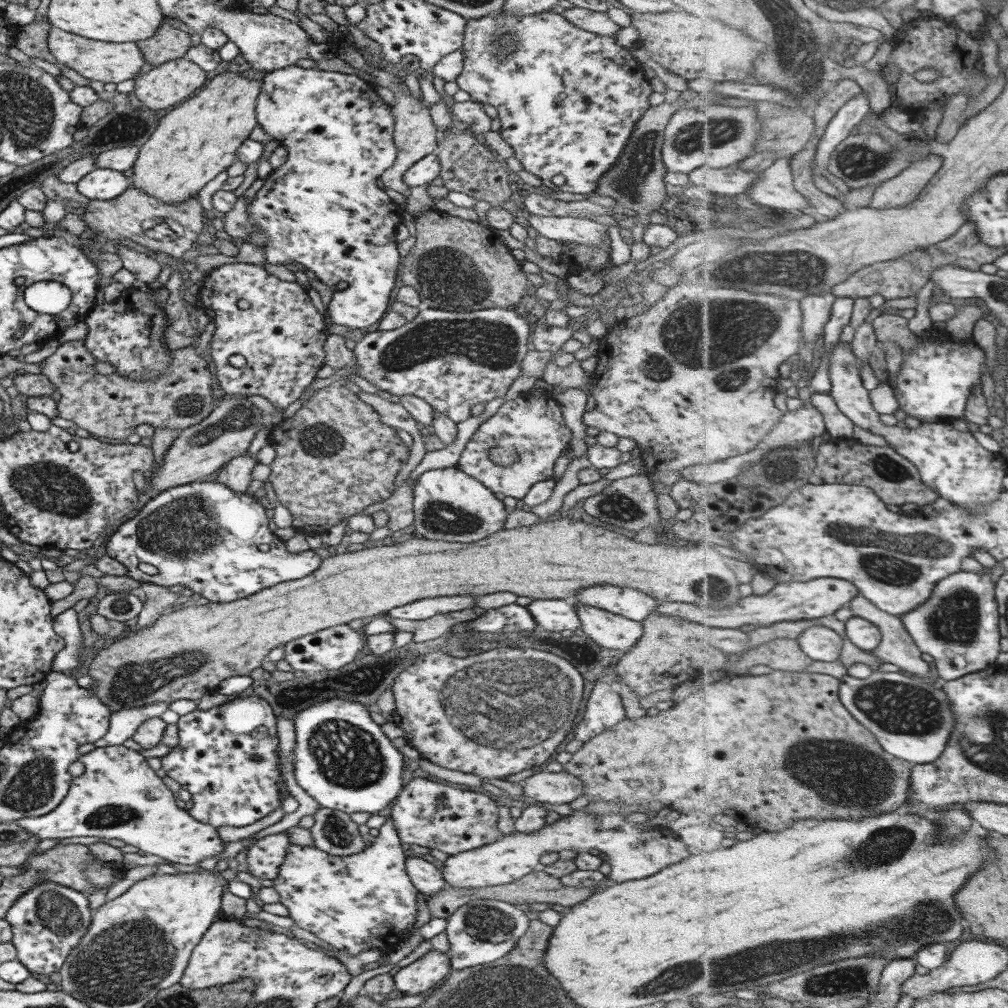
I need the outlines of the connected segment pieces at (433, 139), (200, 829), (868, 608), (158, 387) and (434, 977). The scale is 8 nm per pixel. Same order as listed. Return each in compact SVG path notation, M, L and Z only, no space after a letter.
M374 70L374 76L378 84L386 86L388 90L394 93L396 98L395 104L391 107L392 114L395 118L395 129L393 130L393 142L398 149L397 157L394 164L388 170L385 170L379 177L385 183L387 188L392 188L408 196L410 186L403 180L403 174L407 168L410 168L415 162L418 162L424 156L429 155L438 145L438 134L436 125L429 112L430 107L417 101L414 97L401 91L399 87L399 78L391 72L378 72Z
M124 745L96 747L92 752L79 756L84 765L84 773L71 780L71 785L62 802L52 812L44 816L30 816L13 822L30 834L46 839L66 839L72 837L98 837L126 842L127 849L142 850L144 854L156 854L169 862L200 865L203 860L220 854L226 842L220 839L217 828L198 822L189 811L180 808L174 801L174 792L162 781L162 774L148 765L148 760L139 752L128 750Z
M863 594L857 596L848 604L848 607L852 610L854 617L861 616L871 620L874 624L877 624L883 632L882 644L880 644L876 650L869 651L869 653L875 654L882 662L896 664L901 669L909 671L918 677L925 677L933 682L934 678L937 678L936 682L941 684L941 679L938 677L939 674L934 674L934 672L930 671L932 670L932 664L924 660L924 652L922 652L922 649L916 644L915 638L903 621L903 617L882 610L877 604L874 604L872 600L866 598Z
M72 340L72 342L62 342L58 348L56 348L56 352L52 354L52 356L48 356L41 363L39 363L39 367L41 368L41 373L44 376L48 377L48 380L52 382L52 384L57 388L60 392L61 399L57 402L57 411L58 416L65 418L66 420L72 420L79 428L82 430L88 430L91 434L96 434L96 436L104 436L104 438L121 438L126 439L130 434L134 433L137 426L139 424L149 424L153 426L155 429L161 428L169 428L175 431L180 431L182 429L194 426L194 424L198 424L201 420L204 420L214 408L214 372L208 371L208 362L204 360L204 358L200 358L198 352L196 352L193 346L186 346L186 348L178 348L178 350L172 350L172 364L165 370L163 375L160 375L157 379L153 381L139 381L138 379L134 380L130 377L125 377L124 375L119 375L114 372L109 375L100 374L95 369L95 364L97 360L94 356L90 355L90 352L86 350L86 346L84 346L84 340Z
M430 950L393 977L395 990L406 994L420 994L437 985L450 972L451 960L446 953Z

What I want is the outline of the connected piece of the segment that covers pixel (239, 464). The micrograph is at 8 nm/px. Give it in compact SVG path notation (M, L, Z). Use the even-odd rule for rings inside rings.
M244 451L239 457L231 458L220 469L217 480L224 486L228 486L232 492L246 494L247 489L252 482L252 468L257 464L250 454L250 451Z

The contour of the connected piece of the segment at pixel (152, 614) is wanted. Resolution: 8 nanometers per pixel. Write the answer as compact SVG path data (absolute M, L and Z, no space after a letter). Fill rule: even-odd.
M148 582L141 583L140 589L146 593L147 600L131 624L138 629L150 626L179 596L179 593L171 592L166 586Z

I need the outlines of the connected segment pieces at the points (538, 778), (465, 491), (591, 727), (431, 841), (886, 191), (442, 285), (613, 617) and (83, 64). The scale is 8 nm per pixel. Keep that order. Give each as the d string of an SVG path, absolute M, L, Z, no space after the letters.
M544 770L525 778L522 785L528 798L548 804L569 804L585 794L583 782L565 771L554 774Z
M457 466L427 470L413 489L413 522L417 536L428 540L471 543L505 528L508 510L501 497Z
M610 678L597 680L588 698L584 717L574 730L574 739L586 743L625 719L626 711L617 686Z
M416 777L399 792L390 812L399 840L456 854L492 844L503 836L498 830L499 807L491 797Z
M933 152L926 159L914 162L897 177L876 188L872 207L878 210L892 209L916 202L944 165L945 158Z
M427 208L413 222L416 228L416 244L404 258L405 262L402 262L400 280L405 286L414 288L420 296L421 306L418 307L420 311L423 308L445 309L448 312L472 312L496 307L512 308L530 291L527 274L494 229L449 216L436 208Z
M584 603L572 604L581 622L581 630L604 648L628 652L643 635L643 624Z
M54 25L48 30L46 42L56 64L72 68L84 78L96 82L112 82L116 85L123 80L130 80L146 63L137 43L104 43L60 30Z

